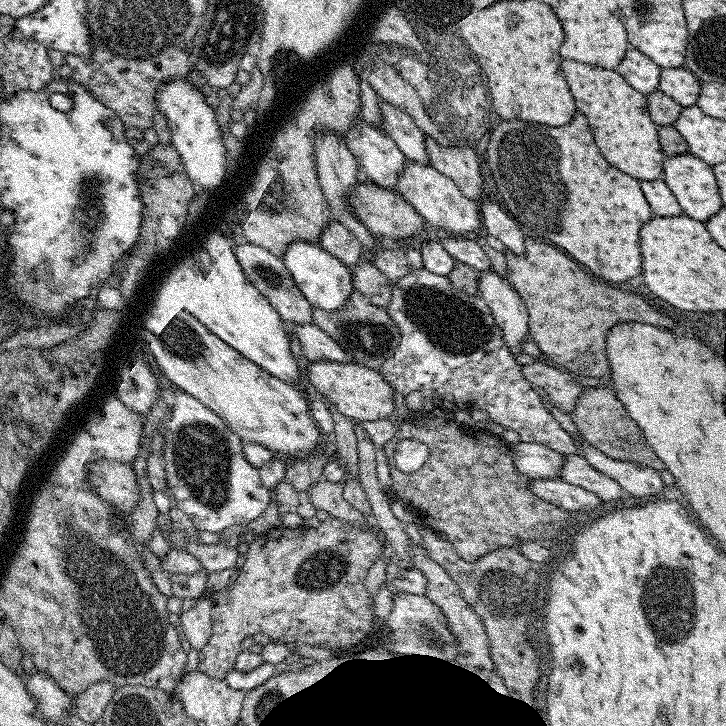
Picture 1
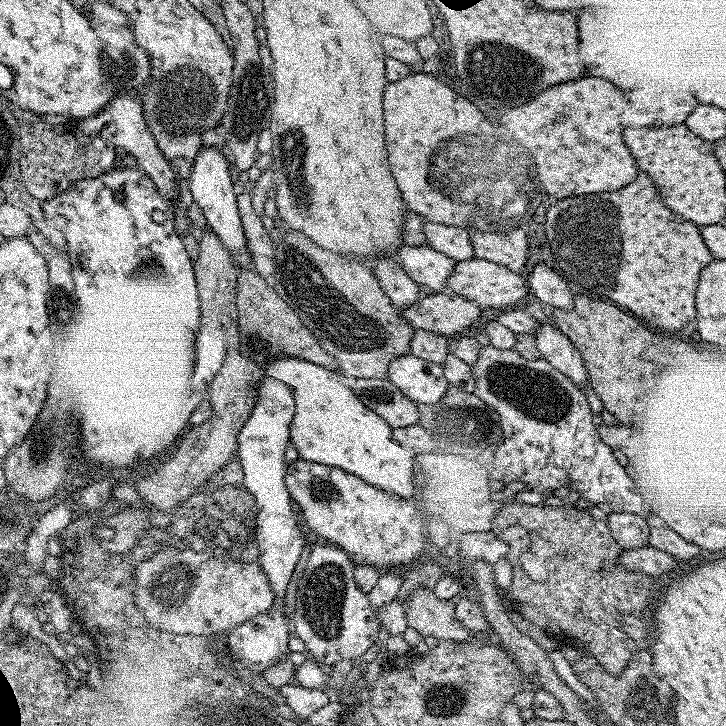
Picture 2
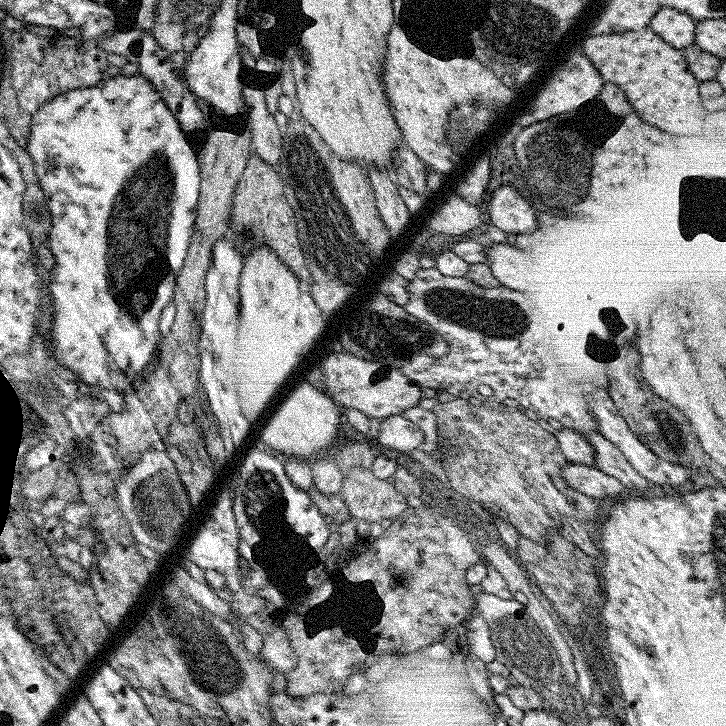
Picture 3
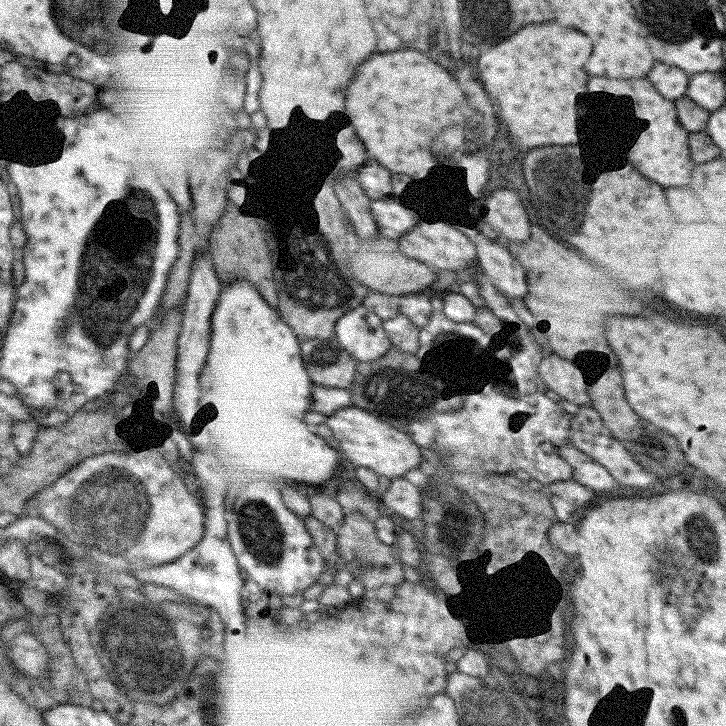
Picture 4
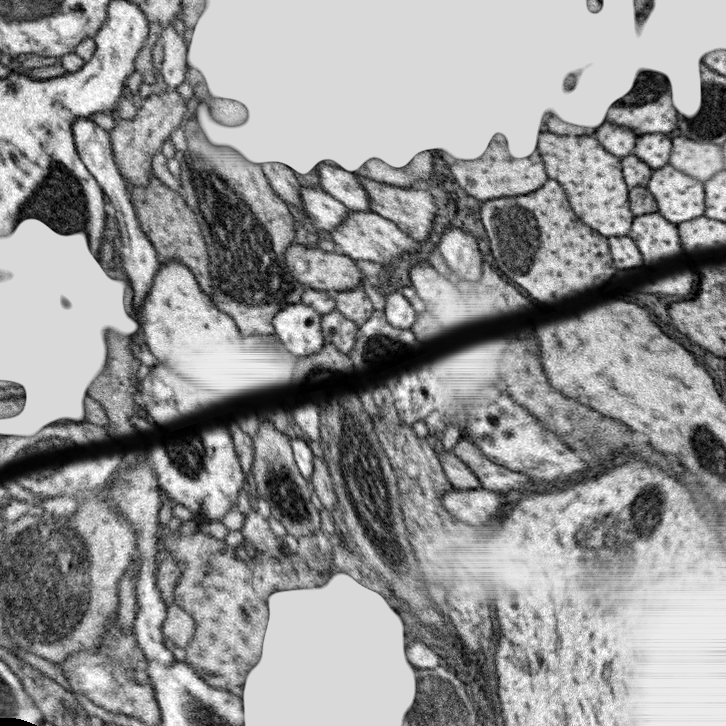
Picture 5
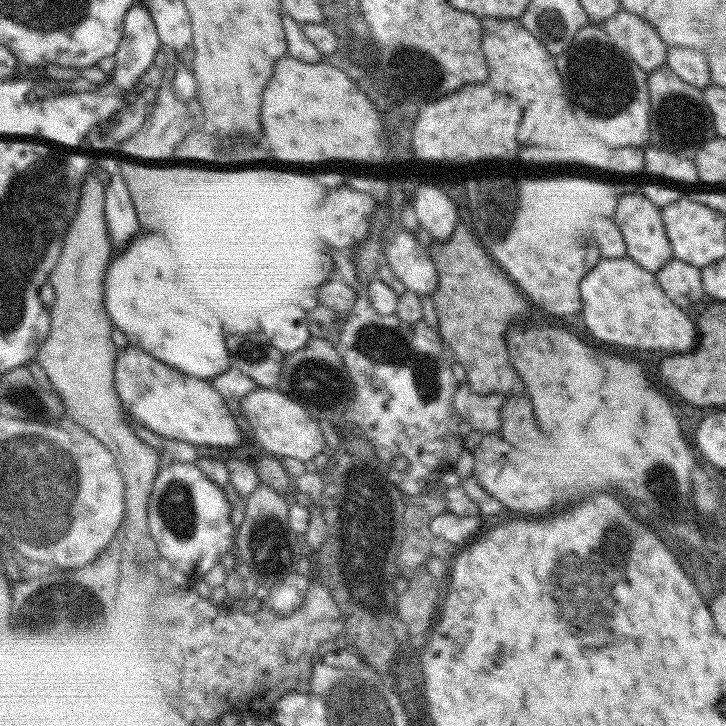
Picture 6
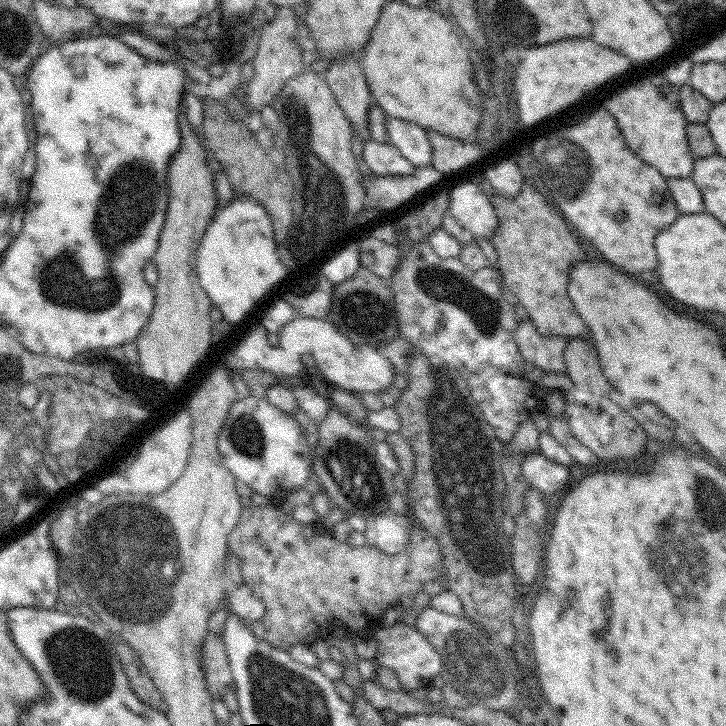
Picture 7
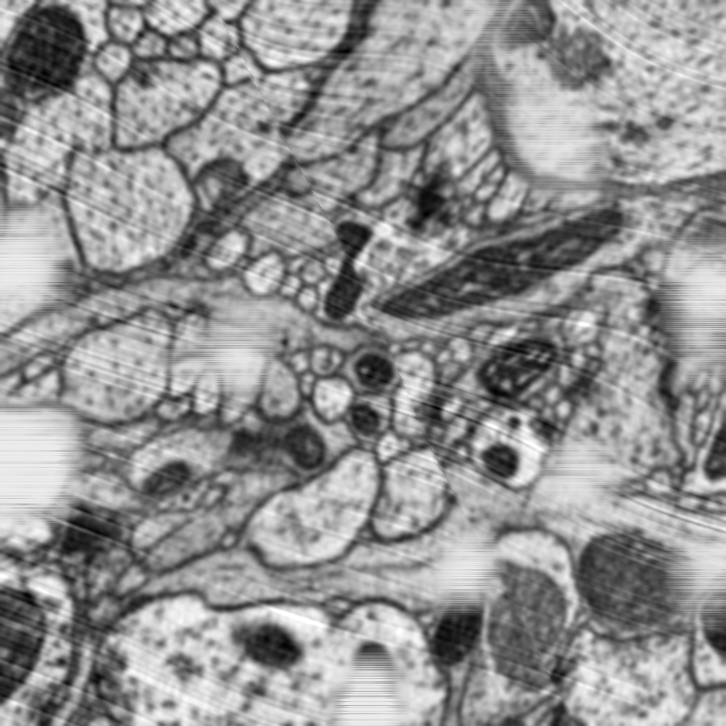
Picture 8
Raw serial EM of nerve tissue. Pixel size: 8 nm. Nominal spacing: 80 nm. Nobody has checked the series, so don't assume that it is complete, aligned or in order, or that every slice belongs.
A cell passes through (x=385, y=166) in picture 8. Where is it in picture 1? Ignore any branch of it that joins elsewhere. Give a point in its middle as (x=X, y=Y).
(x=564, y=388)

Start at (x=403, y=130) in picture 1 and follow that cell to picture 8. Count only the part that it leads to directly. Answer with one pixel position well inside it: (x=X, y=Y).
(x=184, y=374)

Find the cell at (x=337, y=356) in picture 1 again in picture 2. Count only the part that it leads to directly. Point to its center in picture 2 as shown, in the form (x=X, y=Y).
(x=412, y=440)

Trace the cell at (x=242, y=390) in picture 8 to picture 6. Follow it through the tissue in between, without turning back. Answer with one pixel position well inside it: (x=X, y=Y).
(x=343, y=219)

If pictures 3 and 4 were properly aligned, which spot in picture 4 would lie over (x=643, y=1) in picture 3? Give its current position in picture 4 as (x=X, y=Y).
(x=642, y=52)

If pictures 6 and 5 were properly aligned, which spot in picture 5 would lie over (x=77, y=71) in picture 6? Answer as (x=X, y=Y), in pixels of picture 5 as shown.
(x=58, y=59)

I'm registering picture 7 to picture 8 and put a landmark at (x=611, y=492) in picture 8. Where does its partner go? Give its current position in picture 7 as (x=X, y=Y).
(x=228, y=552)

